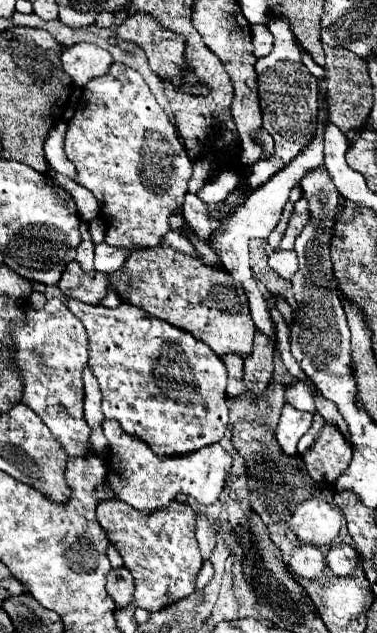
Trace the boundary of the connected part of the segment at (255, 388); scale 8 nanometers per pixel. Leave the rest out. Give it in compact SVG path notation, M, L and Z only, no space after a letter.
M262 331L254 337L254 353L244 361L244 385L258 401L272 379L272 359L274 359L274 343L266 339Z

